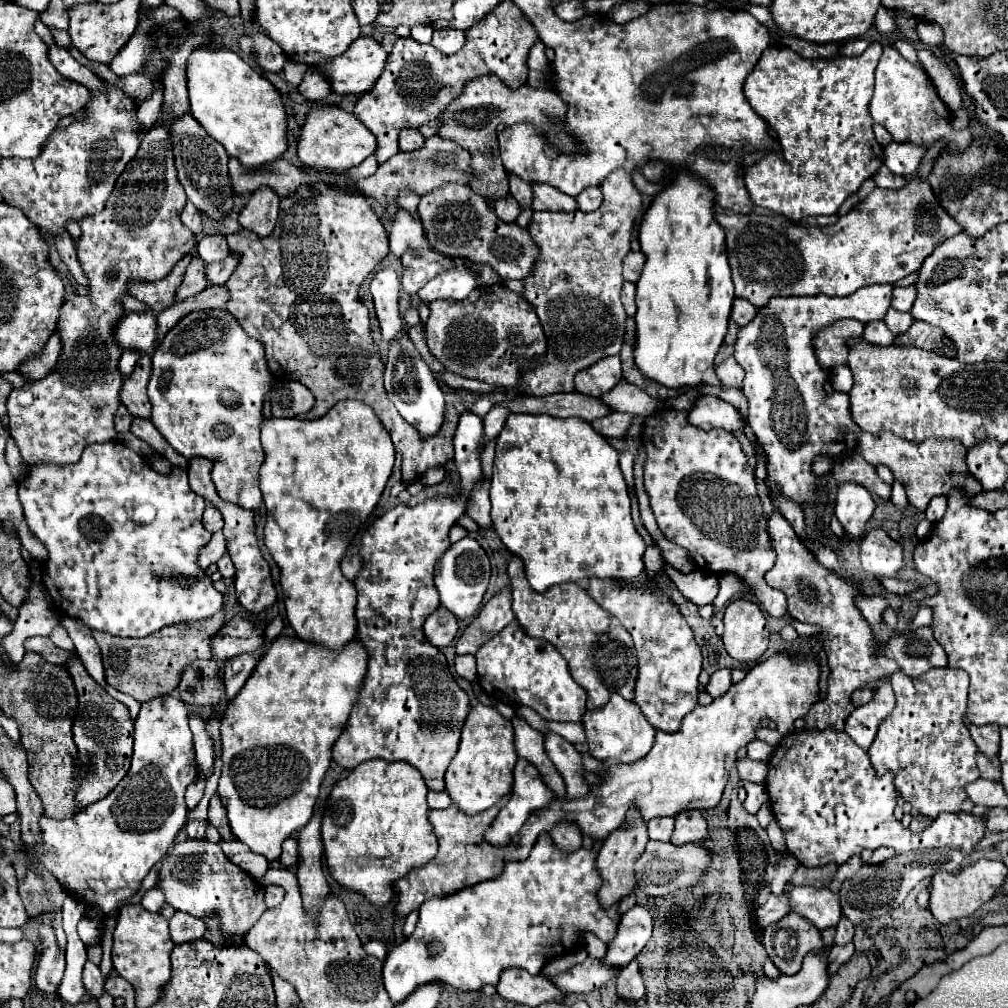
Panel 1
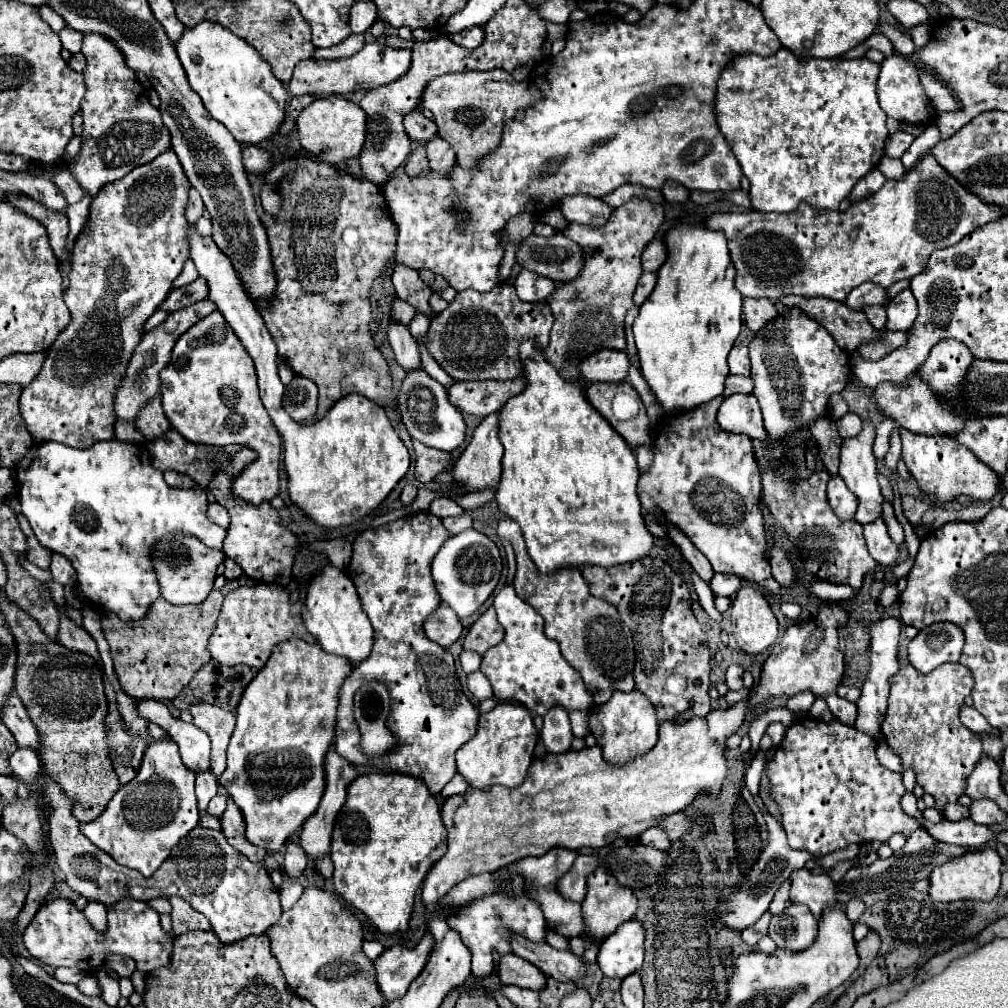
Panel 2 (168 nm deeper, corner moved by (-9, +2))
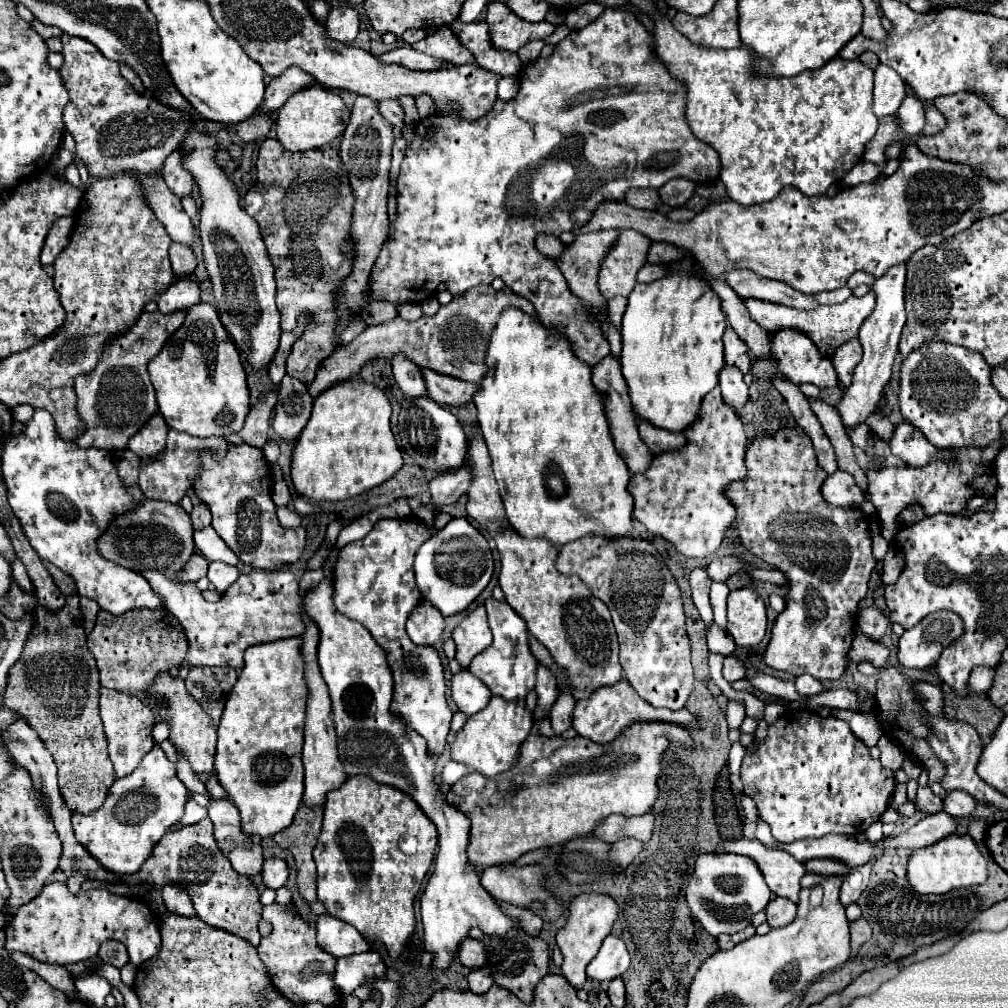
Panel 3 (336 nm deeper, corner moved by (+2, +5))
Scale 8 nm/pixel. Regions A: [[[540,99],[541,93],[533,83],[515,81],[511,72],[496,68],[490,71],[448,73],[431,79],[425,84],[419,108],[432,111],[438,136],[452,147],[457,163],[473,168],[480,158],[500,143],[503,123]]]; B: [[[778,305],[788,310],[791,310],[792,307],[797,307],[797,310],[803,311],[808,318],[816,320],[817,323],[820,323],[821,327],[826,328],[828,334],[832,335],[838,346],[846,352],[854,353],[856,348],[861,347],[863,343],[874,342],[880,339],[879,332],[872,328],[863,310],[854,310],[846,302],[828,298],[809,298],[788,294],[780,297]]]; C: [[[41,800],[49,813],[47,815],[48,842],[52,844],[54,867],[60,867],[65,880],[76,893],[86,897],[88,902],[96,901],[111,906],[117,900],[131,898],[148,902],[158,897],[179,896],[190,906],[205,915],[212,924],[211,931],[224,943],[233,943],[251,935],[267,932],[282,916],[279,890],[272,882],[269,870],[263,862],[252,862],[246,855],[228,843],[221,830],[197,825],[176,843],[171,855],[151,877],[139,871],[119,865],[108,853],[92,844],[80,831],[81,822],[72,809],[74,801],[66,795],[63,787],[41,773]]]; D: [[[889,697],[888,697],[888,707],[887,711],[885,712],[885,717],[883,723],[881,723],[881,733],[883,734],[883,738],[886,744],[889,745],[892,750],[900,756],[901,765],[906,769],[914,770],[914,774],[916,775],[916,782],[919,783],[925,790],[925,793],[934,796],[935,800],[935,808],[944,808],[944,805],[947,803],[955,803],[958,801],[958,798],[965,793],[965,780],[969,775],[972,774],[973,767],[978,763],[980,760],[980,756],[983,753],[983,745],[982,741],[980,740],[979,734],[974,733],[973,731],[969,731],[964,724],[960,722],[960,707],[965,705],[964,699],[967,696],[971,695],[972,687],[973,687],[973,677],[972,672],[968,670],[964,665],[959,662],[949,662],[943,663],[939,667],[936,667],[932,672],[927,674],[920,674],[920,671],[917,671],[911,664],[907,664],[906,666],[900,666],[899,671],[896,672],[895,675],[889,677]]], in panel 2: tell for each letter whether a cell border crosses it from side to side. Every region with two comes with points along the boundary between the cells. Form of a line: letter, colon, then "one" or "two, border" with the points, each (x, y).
A: one
B: one
C: one
D: one

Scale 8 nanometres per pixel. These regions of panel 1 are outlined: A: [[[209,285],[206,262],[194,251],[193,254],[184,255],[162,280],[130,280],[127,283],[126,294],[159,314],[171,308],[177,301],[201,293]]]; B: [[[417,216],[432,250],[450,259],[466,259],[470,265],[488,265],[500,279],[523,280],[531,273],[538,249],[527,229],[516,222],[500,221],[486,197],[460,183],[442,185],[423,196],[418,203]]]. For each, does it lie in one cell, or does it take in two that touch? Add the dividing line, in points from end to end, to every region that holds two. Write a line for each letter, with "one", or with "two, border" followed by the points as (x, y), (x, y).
A: two, border (192, 254), (178, 286), (175, 296), (177, 300)
B: one

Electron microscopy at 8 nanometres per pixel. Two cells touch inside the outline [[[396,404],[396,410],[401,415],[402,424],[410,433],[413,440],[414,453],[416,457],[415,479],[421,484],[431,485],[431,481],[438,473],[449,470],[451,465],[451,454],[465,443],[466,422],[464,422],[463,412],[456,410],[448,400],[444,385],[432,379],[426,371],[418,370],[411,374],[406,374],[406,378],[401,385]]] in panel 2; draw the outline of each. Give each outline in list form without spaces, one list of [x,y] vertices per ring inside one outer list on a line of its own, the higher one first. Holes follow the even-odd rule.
[[[418,370],[406,374],[397,401],[395,408],[401,415],[401,422],[412,440],[437,451],[443,451],[443,454],[452,454],[465,443],[466,422],[463,412],[450,404],[444,385],[432,379],[426,371]]]
[[[413,440],[414,453],[416,457],[415,479],[421,484],[431,485],[431,481],[438,473],[449,470],[451,465],[451,454],[443,454],[432,447]]]

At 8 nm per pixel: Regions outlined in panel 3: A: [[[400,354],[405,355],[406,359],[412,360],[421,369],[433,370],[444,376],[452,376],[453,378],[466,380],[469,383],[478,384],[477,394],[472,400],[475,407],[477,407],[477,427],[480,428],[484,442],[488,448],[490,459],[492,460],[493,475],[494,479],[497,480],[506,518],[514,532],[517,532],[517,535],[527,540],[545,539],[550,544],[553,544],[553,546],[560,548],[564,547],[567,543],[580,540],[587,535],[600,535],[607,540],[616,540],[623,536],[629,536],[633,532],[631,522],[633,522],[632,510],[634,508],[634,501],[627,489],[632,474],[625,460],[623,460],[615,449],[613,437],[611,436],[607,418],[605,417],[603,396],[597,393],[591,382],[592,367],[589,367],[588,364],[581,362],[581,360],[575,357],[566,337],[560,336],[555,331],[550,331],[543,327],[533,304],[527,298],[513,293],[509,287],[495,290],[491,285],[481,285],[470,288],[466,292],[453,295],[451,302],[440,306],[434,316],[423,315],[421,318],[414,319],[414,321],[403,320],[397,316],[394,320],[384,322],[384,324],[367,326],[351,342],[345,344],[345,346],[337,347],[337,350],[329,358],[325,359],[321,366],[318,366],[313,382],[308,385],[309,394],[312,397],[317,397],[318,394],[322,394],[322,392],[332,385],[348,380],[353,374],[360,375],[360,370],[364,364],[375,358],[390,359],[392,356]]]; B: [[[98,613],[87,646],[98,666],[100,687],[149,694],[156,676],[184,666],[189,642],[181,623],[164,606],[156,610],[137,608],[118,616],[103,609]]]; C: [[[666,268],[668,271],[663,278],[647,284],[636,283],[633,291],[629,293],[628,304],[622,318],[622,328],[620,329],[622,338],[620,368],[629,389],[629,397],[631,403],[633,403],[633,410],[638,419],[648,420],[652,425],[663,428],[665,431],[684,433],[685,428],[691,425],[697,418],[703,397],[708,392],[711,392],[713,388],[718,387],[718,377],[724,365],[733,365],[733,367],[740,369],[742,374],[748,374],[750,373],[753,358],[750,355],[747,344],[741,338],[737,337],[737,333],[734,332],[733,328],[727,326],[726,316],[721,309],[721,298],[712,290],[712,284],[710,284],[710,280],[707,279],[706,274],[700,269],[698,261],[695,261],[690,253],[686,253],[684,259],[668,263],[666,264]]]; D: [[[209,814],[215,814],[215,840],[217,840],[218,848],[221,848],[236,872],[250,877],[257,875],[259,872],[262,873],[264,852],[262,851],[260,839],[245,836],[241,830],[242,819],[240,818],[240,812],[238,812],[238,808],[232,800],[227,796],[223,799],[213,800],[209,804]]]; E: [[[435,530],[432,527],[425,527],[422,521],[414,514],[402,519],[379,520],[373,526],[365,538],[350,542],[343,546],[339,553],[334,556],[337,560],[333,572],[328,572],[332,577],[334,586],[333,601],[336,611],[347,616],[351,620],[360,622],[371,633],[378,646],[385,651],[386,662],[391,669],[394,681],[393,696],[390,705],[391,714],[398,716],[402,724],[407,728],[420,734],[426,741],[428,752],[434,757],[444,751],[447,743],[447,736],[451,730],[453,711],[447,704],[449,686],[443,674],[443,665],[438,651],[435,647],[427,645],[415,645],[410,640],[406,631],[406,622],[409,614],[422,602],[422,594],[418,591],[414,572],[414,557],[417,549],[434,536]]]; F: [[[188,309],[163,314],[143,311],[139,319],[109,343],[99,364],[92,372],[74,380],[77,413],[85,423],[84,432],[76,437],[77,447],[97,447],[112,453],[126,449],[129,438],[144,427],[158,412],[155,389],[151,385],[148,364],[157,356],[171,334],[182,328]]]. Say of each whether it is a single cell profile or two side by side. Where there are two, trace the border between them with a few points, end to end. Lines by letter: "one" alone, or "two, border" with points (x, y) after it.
A: two, border (538, 320), (513, 306), (508, 306), (500, 314), (485, 349), (486, 370), (479, 386)
B: one
C: two, border (727, 326), (721, 337), (725, 364)
D: one
E: one
F: one

